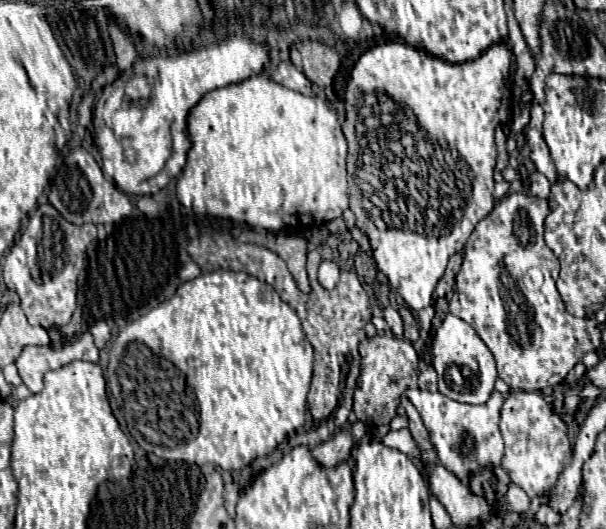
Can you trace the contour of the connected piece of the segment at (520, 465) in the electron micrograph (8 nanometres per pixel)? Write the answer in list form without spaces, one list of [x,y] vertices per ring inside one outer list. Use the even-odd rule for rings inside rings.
[[[510,391],[500,413],[500,431],[506,443],[502,469],[510,475],[510,481],[522,487],[530,499],[546,495],[556,485],[564,467],[572,461],[566,423],[538,393]]]

